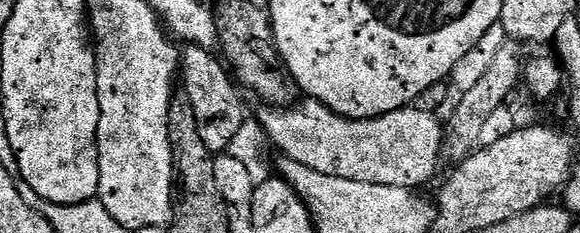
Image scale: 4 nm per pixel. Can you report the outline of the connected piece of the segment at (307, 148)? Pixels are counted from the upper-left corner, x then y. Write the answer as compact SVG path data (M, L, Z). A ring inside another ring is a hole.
M310 99L285 108L260 108L258 121L267 133L267 140L272 146L281 149L281 153L297 161L313 167L313 171L321 171L321 175L337 175L337 179L353 179L357 183L377 183L385 187L405 187L412 191L418 185L431 181L439 169L439 160L445 157L445 125L436 114L426 113L414 107L398 109L380 117L369 119L349 119L337 115L320 101Z

